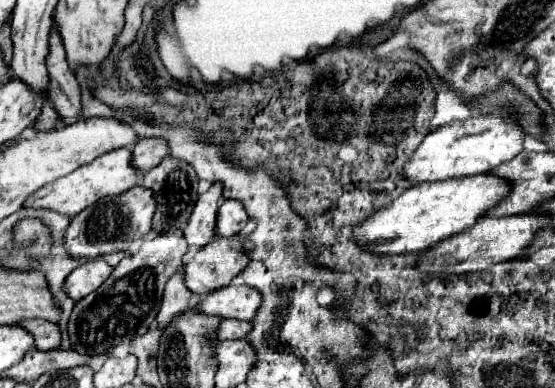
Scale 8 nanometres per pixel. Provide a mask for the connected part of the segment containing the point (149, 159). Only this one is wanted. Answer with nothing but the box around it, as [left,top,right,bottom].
[130,138,168,174]

